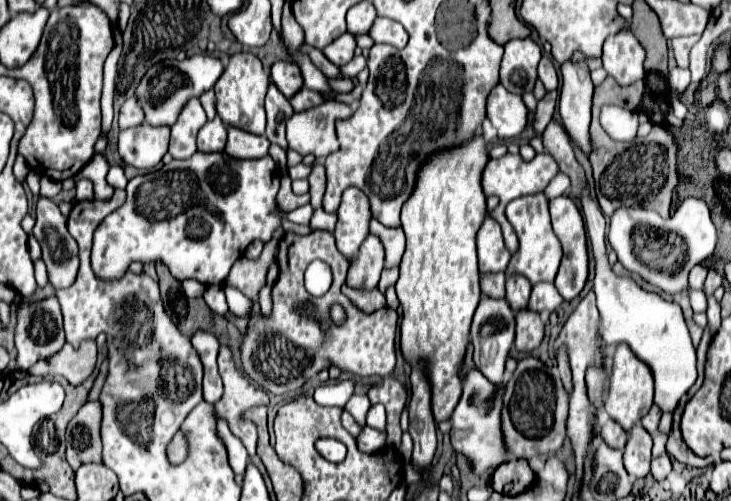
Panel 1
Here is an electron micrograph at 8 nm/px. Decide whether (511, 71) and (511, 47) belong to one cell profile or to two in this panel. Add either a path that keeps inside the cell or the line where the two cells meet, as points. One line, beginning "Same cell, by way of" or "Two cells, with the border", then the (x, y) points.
Same cell, by way of (512, 59)

